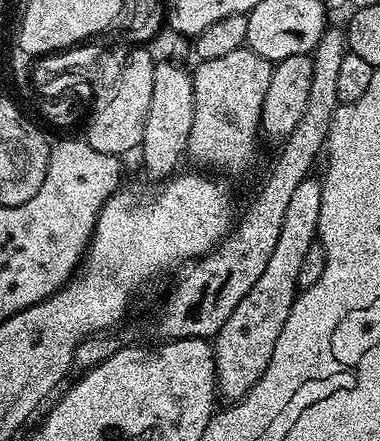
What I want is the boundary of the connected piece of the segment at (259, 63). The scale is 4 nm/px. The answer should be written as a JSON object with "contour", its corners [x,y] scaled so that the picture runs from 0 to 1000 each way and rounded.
{"contour":[[[653,104],[616,111],[587,129],[542,134],[513,145],[503,163],[511,206],[511,270],[500,283],[492,358],[518,370],[518,381],[561,379],[621,397],[663,370],[674,351],[674,304],[687,304],[684,259],[700,202],[721,145],[700,129],[679,129]]]}

